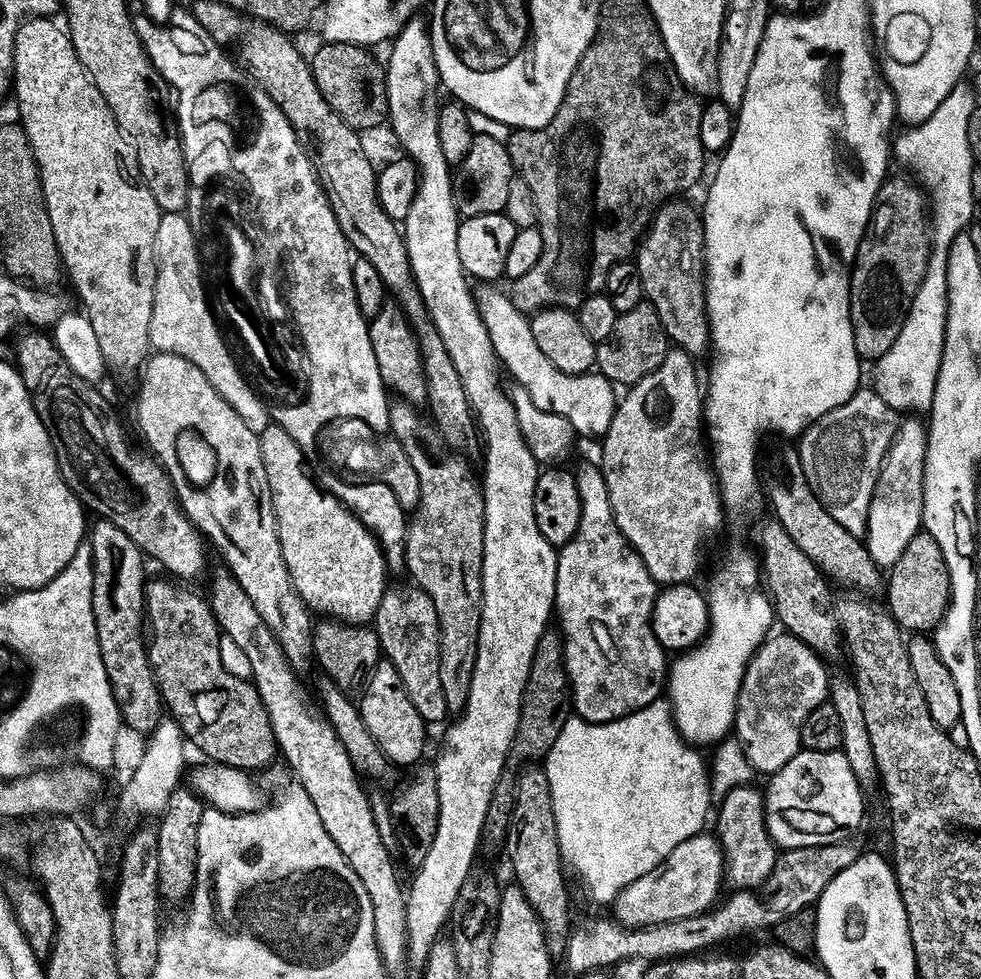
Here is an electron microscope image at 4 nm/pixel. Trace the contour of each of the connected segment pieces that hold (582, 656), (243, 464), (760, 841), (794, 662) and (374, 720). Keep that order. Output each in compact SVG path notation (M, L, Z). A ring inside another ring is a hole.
M584 466L575 473L582 517L578 533L559 551L555 615L560 616L564 665L571 684L571 707L579 719L591 724L609 724L638 710L646 710L666 692L666 653L653 639L652 611L658 585L646 562L632 548L617 526L605 476L597 466Z
M156 354L148 360L138 380L140 397L136 400L136 424L148 443L147 451L172 480L184 515L203 537L216 544L226 558L227 569L242 586L262 622L270 628L292 668L311 666L315 652L312 644L314 620L304 600L296 592L281 550L274 514L273 495L262 461L260 435L254 433L234 408L217 393L200 368L174 354Z
M751 783L742 785L718 805L720 817L714 832L724 847L726 880L730 886L742 880L742 876L767 876L769 879L777 862L778 849L768 829L768 797L754 787Z
M773 635L749 662L734 727L755 771L765 772L768 778L783 770L803 749L803 725L831 695L831 683L820 681L826 676L821 658L802 641L781 635Z
M382 662L374 670L372 681L368 683L368 689L364 692L358 707L366 728L373 736L374 742L384 752L389 765L400 768L408 768L419 765L424 759L424 747L428 744L429 725L425 724L422 714L410 702L410 694L402 682L402 674L392 664Z

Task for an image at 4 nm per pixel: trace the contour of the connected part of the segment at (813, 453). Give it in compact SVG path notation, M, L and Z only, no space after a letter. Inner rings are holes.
M861 390L846 406L838 406L799 437L798 451L802 470L813 483L814 494L850 534L863 537L868 527L868 507L872 504L876 479L884 468L884 459L898 434L901 417L875 390Z

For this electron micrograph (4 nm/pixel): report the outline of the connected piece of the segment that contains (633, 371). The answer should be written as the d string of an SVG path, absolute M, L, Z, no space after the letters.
M645 302L638 306L638 310L630 310L618 316L617 326L610 338L596 349L596 368L612 385L633 386L662 366L669 349L670 341L662 326L662 318L658 318L658 310Z

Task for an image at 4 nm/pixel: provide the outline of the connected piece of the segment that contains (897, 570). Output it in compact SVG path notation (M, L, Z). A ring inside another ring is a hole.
M927 532L916 535L906 553L891 569L889 576L886 582L886 608L899 627L909 633L912 631L912 634L928 634L935 631L948 609L948 601L951 600L949 570L938 542Z

